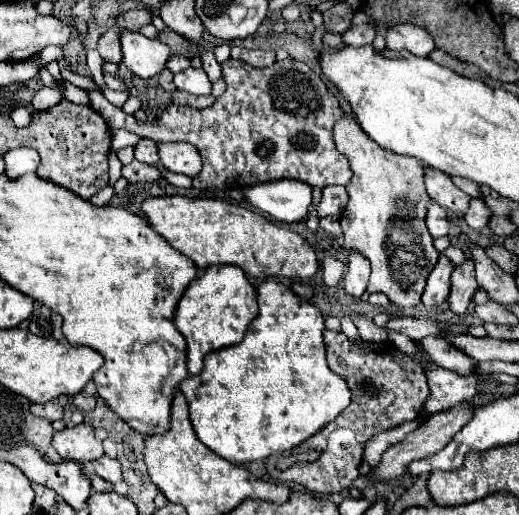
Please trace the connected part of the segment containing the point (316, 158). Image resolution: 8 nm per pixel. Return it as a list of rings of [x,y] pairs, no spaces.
[[[227,59],[223,65],[223,79],[227,83],[227,91],[205,109],[193,107],[179,107],[169,105],[157,123],[141,123],[133,115],[127,115],[121,107],[115,107],[105,99],[101,91],[87,91],[91,107],[109,123],[111,129],[127,129],[151,141],[187,141],[197,147],[203,169],[197,177],[193,177],[195,189],[243,189],[263,181],[275,179],[297,179],[305,181],[313,187],[327,187],[327,185],[347,185],[353,177],[351,167],[335,147],[333,141],[333,127],[337,119],[341,119],[343,111],[339,107],[337,97],[327,89],[321,77],[307,65],[295,59],[275,61],[271,67],[255,69],[245,65],[237,59]]]

